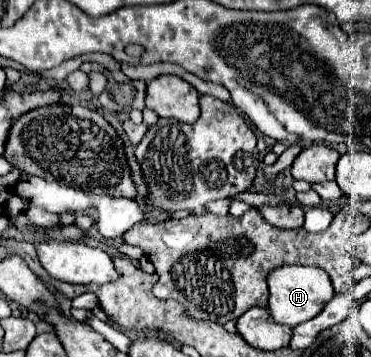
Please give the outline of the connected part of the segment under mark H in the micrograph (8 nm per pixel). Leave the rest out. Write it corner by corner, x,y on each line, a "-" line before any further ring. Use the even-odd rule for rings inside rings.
281,266
269,274
269,312
277,324
295,328
297,324
315,318
325,304
335,296
329,276
315,266

